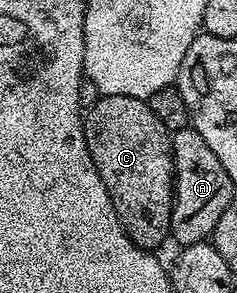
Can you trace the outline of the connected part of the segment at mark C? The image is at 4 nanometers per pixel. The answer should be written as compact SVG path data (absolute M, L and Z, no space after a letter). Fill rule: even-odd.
M110 95L100 97L87 110L84 138L128 238L143 249L159 250L159 245L169 240L172 228L172 191L176 183L172 133L154 115L145 98Z

